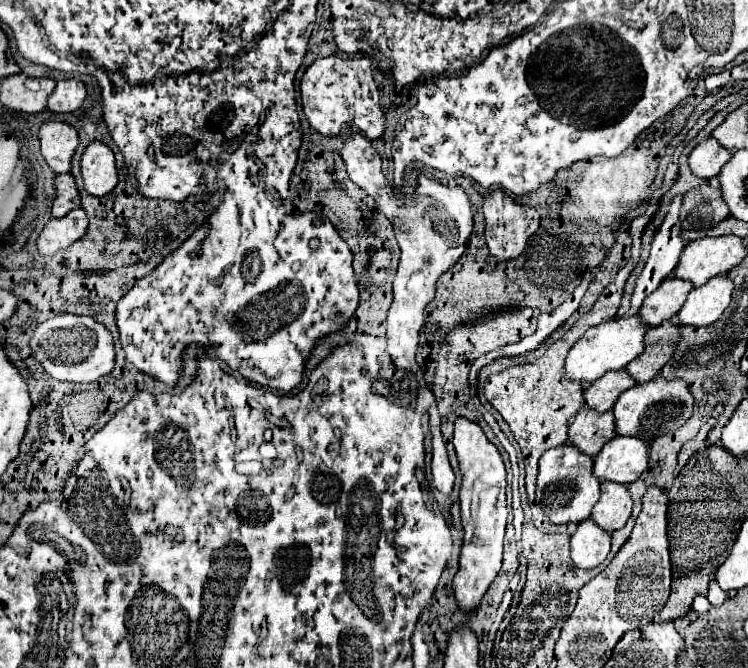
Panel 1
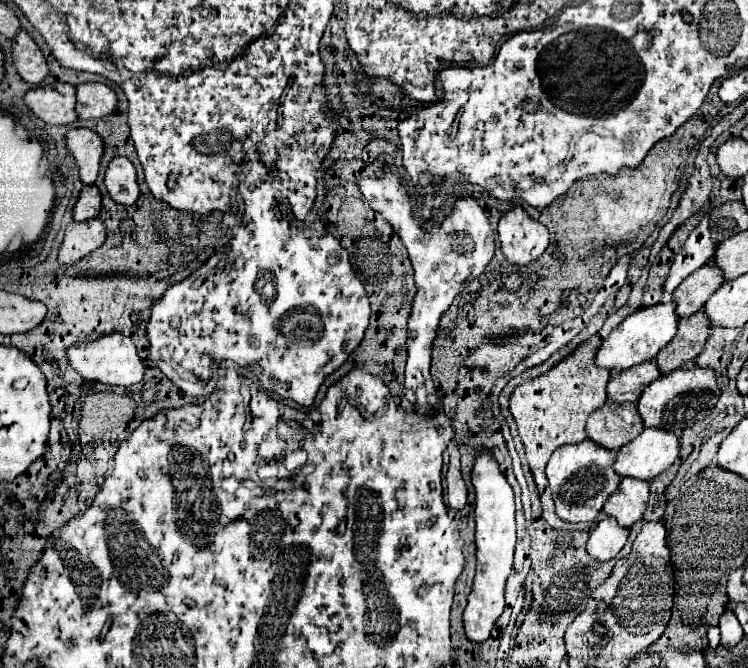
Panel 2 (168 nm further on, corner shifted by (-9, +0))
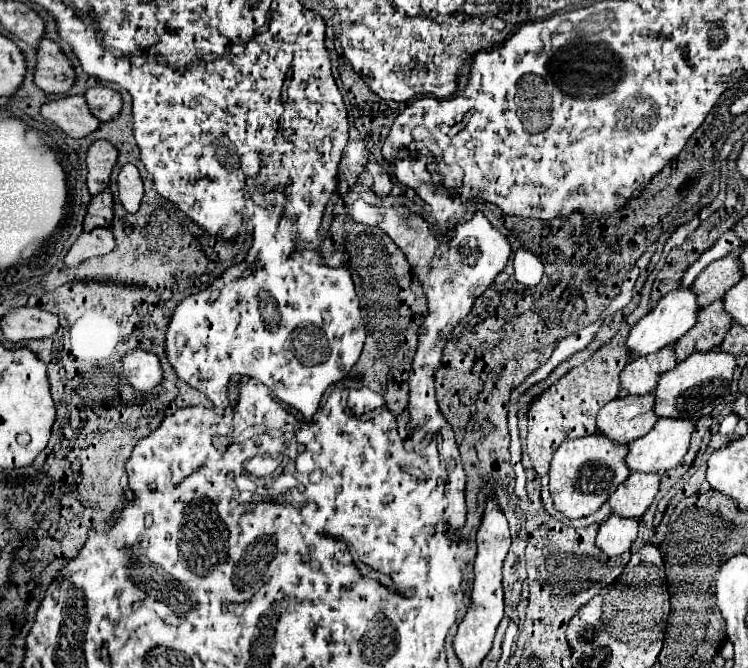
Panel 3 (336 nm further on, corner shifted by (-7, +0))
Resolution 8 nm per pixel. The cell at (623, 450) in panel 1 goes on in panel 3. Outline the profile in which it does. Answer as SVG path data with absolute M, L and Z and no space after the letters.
M659 418L649 434L629 444L627 468L631 472L663 474L675 468L687 454L695 424L689 420Z

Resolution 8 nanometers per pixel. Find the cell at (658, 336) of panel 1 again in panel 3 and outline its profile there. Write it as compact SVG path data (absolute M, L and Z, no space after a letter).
M711 302L699 310L699 322L673 344L677 362L685 360L693 352L707 352L719 346L725 332L731 328L731 318L723 310L723 302Z

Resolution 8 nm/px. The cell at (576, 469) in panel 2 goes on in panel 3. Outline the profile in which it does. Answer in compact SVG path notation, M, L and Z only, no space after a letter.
M591 434L575 440L565 440L551 460L549 490L555 508L567 518L583 518L597 512L617 486L629 476L625 466L627 446L613 444L603 434Z

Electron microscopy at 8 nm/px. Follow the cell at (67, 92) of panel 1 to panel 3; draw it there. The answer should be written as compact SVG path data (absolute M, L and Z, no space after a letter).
M95 86L95 88L89 88L85 92L85 100L87 100L87 106L91 110L91 114L95 118L99 118L101 122L103 120L111 120L119 114L121 110L121 94L117 90L111 90L107 86Z

